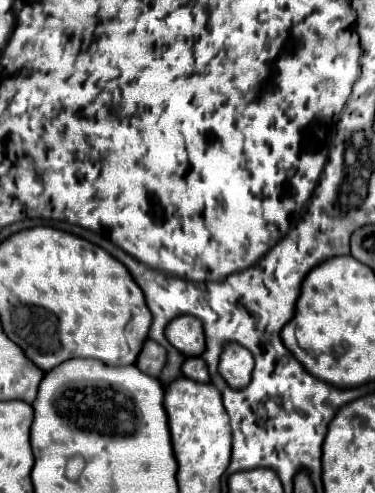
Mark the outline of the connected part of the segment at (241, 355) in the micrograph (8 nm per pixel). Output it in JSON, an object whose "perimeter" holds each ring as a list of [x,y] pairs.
{"perimeter":[[[227,342],[219,358],[219,374],[233,388],[245,388],[251,382],[253,354],[237,342]]]}

